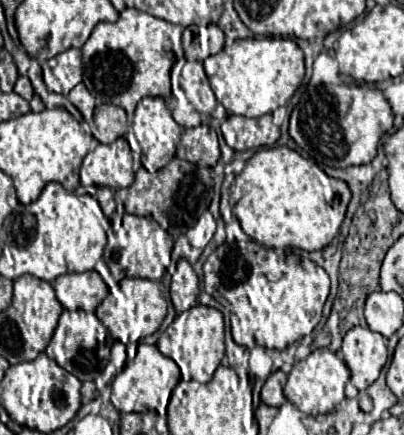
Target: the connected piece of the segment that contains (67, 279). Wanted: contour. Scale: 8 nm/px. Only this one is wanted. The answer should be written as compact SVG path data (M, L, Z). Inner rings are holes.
M96 270L82 274L64 274L52 282L56 298L66 310L94 312L108 296L108 286Z

